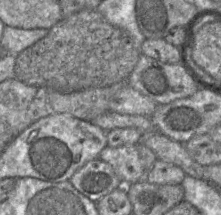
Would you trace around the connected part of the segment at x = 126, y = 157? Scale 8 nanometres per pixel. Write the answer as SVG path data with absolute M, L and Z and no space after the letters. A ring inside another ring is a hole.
M136 145L109 147L106 146L99 159L108 163L124 185L144 179L145 169L141 164Z

